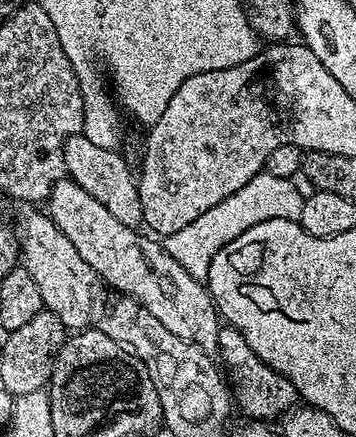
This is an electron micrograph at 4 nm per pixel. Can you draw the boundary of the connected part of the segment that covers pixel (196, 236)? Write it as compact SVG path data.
M265 173L252 177L244 189L236 189L232 197L224 197L220 205L212 205L208 213L200 213L192 225L184 225L184 229L165 236L164 246L170 256L184 269L192 278L199 281L205 280L208 269L212 265L212 257L224 245L236 241L240 233L252 229L252 225L260 225L269 219L293 219L300 217L304 209L303 192L298 192L297 182L294 179L284 177L272 177Z

